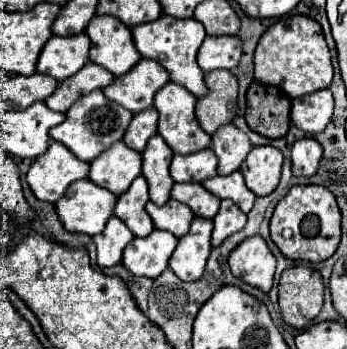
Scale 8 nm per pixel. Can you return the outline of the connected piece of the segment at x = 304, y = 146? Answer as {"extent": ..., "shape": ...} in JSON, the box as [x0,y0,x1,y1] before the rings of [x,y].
{"extent":[292,137,322,177],"shape":[[[302,137],[292,145],[292,173],[310,177],[322,159],[322,145],[312,137]]]}

